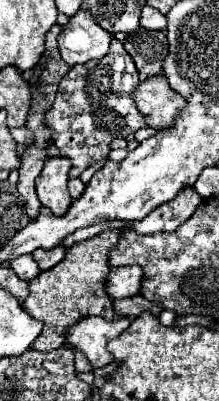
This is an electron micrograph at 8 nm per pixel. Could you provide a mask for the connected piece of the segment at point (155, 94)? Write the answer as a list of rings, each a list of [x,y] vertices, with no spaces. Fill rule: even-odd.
[[[151,76],[135,90],[135,104],[151,128],[165,130],[185,110],[187,100],[169,86],[165,76]]]

